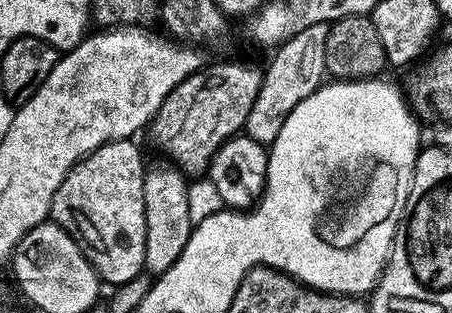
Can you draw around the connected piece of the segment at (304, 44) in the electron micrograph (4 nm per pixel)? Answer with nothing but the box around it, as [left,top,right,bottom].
[246,22,331,147]

